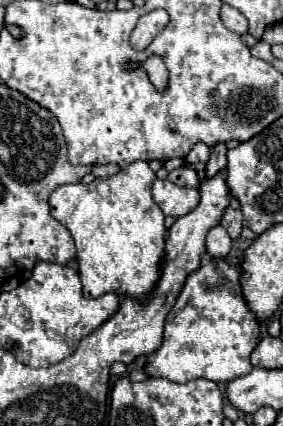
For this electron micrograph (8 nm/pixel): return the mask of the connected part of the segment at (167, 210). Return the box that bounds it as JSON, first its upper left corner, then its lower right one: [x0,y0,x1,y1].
[153,179,199,219]

